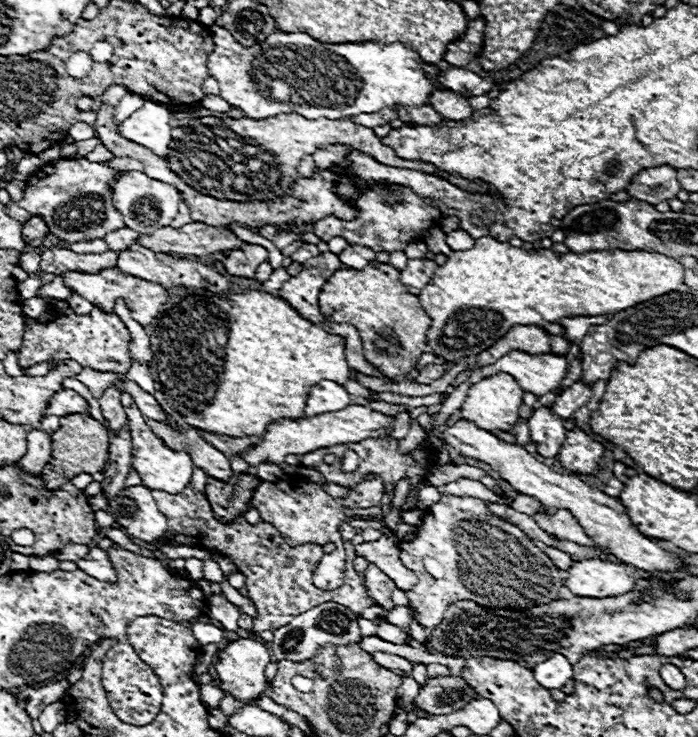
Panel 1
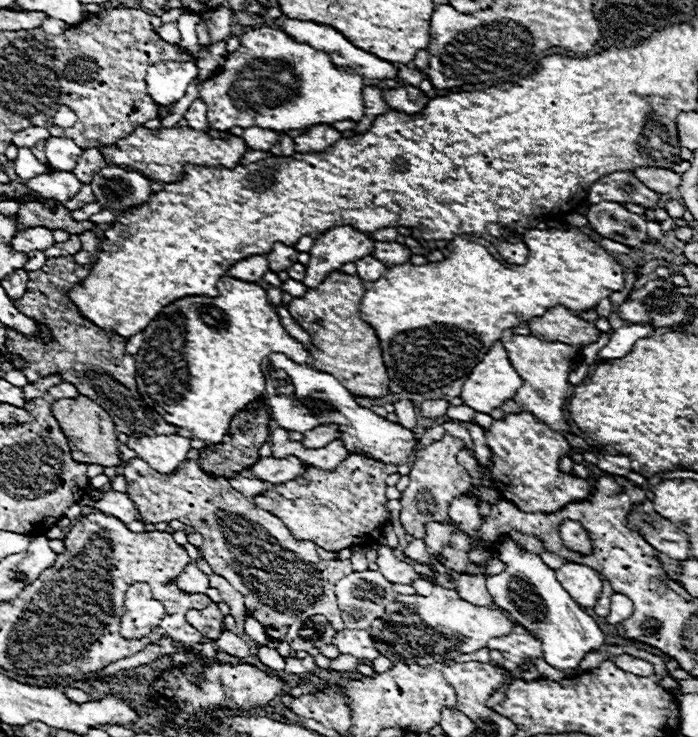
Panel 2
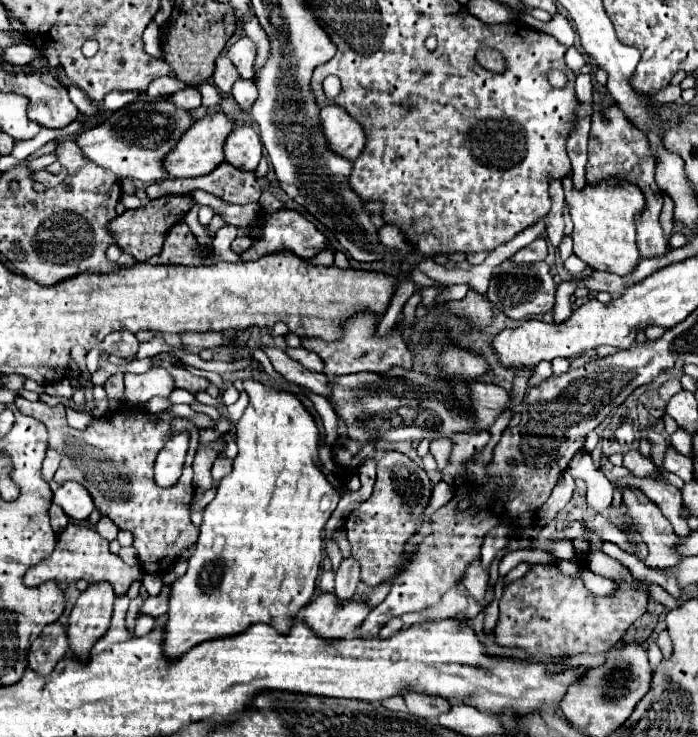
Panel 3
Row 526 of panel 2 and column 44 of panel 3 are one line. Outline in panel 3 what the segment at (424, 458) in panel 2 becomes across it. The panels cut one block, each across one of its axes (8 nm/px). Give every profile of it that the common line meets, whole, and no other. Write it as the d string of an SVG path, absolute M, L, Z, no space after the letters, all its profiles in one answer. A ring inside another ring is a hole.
M20 396L16 398L16 406L22 414L40 420L48 428L52 436L50 448L58 448L62 454L56 482L80 482L86 490L90 490L94 506L102 518L110 518L120 530L132 532L134 548L144 572L162 574L172 566L176 558L180 558L184 550L192 548L198 538L198 528L194 528L190 522L190 502L194 496L192 460L200 444L200 430L192 424L192 420L174 416L168 410L160 414L148 414L138 406L120 402L116 414L94 420L94 426L78 432L68 426L64 404L46 406L44 402L28 402ZM184 430L190 432L190 450L180 482L172 488L158 488L152 480L156 454L162 450L170 436Z

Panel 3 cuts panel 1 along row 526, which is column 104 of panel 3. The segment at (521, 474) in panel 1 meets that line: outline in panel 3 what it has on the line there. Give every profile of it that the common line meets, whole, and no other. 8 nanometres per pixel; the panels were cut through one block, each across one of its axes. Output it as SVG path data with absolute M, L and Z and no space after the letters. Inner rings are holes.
M100 582L88 586L88 590L84 590L76 600L68 618L66 636L70 654L80 662L88 660L96 640L100 640L100 636L110 628L114 598L112 586L108 582Z

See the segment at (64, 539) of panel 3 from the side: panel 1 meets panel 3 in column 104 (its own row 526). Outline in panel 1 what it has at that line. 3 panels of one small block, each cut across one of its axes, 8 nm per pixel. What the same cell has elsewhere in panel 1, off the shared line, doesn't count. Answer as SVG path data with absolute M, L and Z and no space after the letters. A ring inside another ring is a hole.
M542 510L540 514L534 516L534 520L542 530L546 530L548 534L554 534L560 540L570 540L580 546L596 546L594 540L588 538L588 534L582 530L578 520L568 510L558 510L554 516L546 516Z

